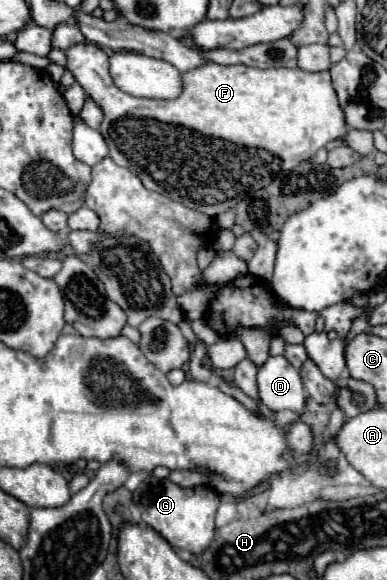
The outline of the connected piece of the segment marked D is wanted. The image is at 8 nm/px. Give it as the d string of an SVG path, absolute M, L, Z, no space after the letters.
M269 357L267 363L257 373L257 383L259 383L259 397L261 397L263 405L269 407L271 411L289 409L293 413L303 413L303 409L305 409L305 393L303 393L301 375L291 363L287 363L285 357Z

